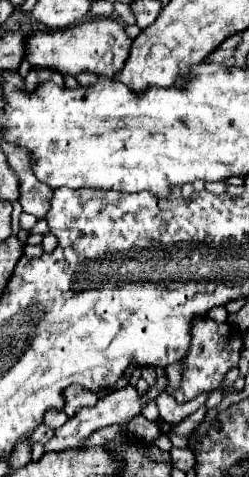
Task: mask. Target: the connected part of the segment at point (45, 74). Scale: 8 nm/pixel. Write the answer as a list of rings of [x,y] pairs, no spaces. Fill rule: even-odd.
[[[35,69],[35,71],[40,81],[56,81],[58,85],[64,85],[64,75],[58,71],[50,71],[50,69]]]

